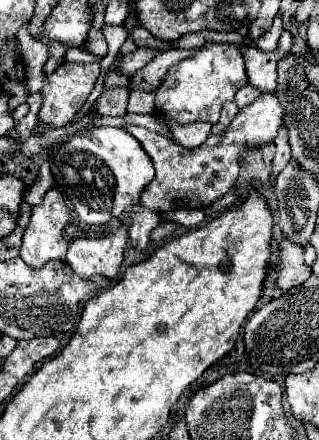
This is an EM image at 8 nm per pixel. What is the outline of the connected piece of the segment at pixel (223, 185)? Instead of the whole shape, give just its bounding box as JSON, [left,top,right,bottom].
[122,93,284,211]

